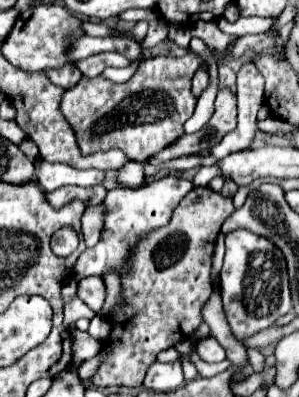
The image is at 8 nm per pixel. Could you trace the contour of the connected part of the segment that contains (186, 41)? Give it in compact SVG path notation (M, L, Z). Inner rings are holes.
M168 24L168 38L180 47L189 48L192 35L188 27Z

